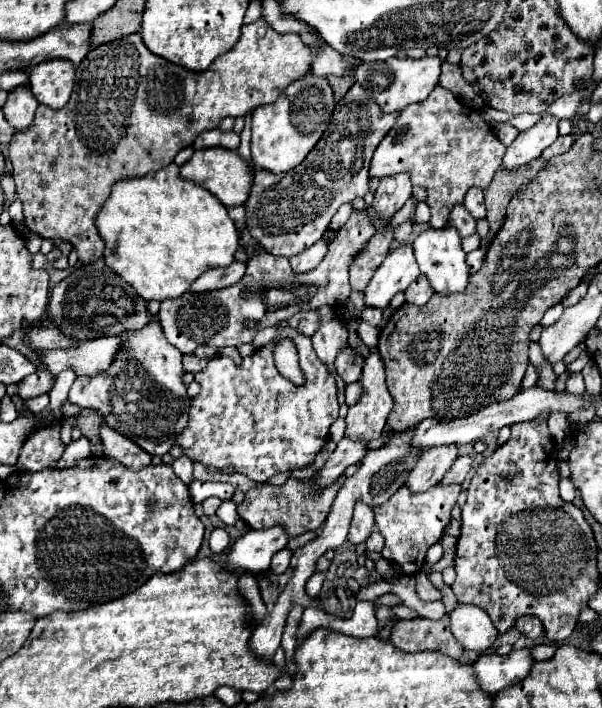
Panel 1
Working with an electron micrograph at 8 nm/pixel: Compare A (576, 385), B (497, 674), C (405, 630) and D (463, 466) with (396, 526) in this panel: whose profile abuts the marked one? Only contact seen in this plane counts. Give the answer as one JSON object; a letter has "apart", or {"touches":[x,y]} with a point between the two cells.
{"A":"apart","B":"apart","C":"apart","D":{"touches":[449,484]}}

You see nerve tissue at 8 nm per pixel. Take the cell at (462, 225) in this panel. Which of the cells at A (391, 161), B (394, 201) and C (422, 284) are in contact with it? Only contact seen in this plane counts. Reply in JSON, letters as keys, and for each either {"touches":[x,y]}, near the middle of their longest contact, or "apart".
{"A":{"touches":[449,212]},"B":"apart","C":"apart"}

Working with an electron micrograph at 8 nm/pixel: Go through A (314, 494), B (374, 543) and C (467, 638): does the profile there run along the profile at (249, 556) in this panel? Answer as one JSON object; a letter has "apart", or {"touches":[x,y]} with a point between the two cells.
{"A":{"touches":[272,527]},"B":"apart","C":"apart"}

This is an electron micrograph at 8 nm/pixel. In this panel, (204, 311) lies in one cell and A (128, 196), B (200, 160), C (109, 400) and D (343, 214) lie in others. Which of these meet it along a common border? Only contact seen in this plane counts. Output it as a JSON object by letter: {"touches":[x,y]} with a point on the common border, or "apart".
{"A":{"touches":[175,297]},"B":{"touches":[236,205]},"C":{"touches":[167,338]},"D":{"touches":[346,221]}}

